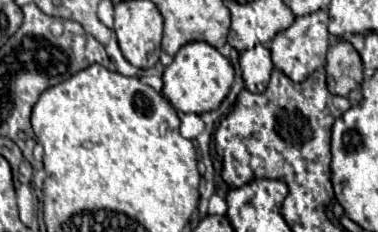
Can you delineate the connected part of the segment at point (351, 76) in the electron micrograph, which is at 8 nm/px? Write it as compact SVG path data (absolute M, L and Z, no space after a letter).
M340 41L328 49L328 91L334 95L348 95L362 83L362 61L352 43Z

